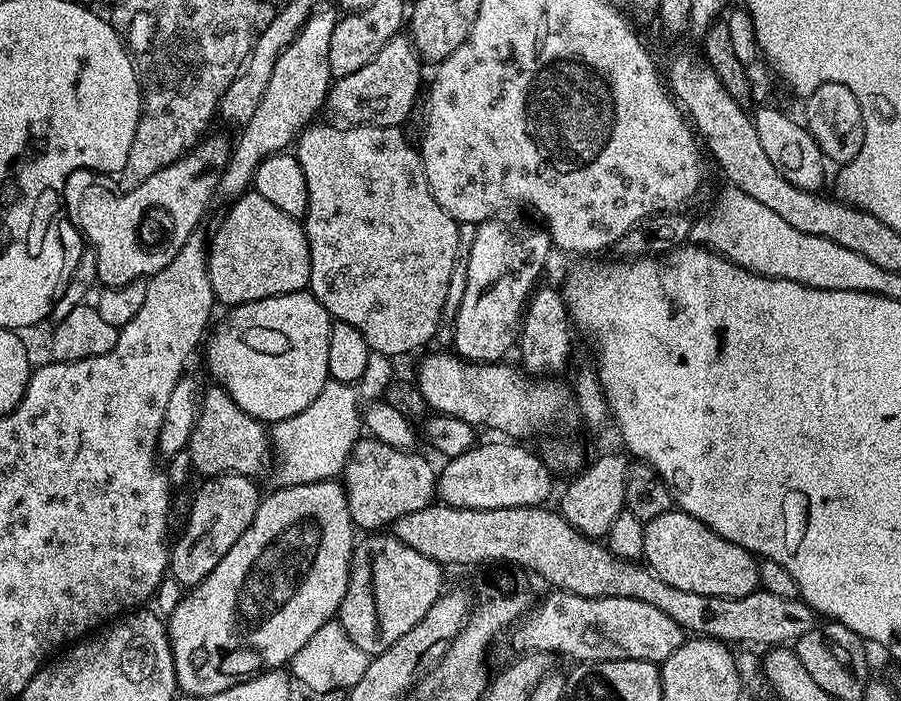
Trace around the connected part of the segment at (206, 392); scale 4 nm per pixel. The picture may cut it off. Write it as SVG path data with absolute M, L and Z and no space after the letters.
M219 386L205 387L200 397L200 413L196 416L196 425L188 439L187 450L192 460L191 467L201 472L201 477L225 476L228 472L236 472L239 476L259 477L263 470L264 463L270 460L270 432L261 421L255 420L230 394L226 389Z

